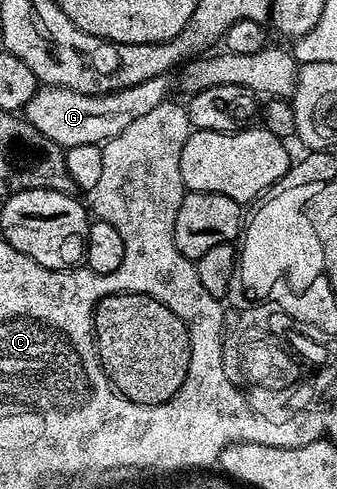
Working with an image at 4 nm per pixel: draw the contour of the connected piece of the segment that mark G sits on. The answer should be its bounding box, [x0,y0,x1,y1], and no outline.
[23,73,174,150]

